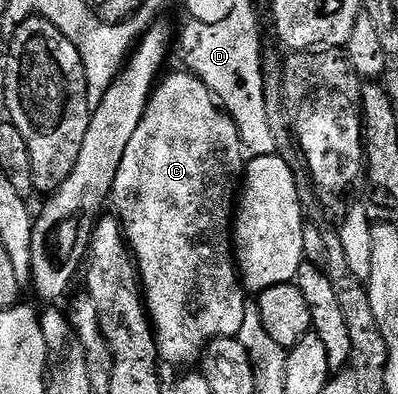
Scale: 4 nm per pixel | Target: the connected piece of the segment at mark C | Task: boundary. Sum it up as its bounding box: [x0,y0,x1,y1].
[110,71,246,367]

